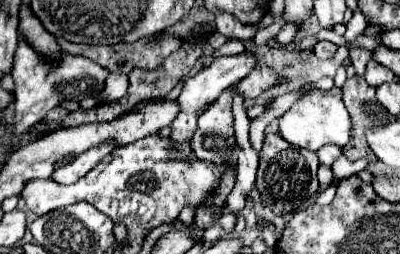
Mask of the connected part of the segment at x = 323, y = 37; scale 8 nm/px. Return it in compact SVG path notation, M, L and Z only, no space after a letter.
M321 29L320 32L316 34L318 41L330 41L338 46L345 45L345 39L343 36L338 35L332 29Z

